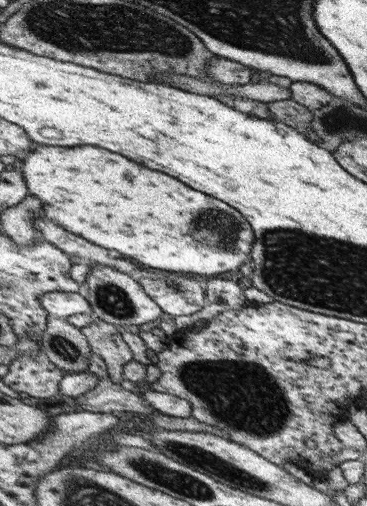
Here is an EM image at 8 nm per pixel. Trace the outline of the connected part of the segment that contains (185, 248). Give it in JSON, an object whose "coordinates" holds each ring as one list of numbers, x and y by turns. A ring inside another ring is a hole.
{"coordinates":[[39,146,22,156,23,160,18,167,28,193,37,196,43,204,41,217,51,220,71,234,85,238,91,244,117,250,121,256,127,256,149,268,191,272,203,280,220,275,221,272,237,270,241,264,250,260,254,236,245,218,231,206,225,206,225,202,191,190,167,174,143,168,119,154,101,150,97,146]]}

